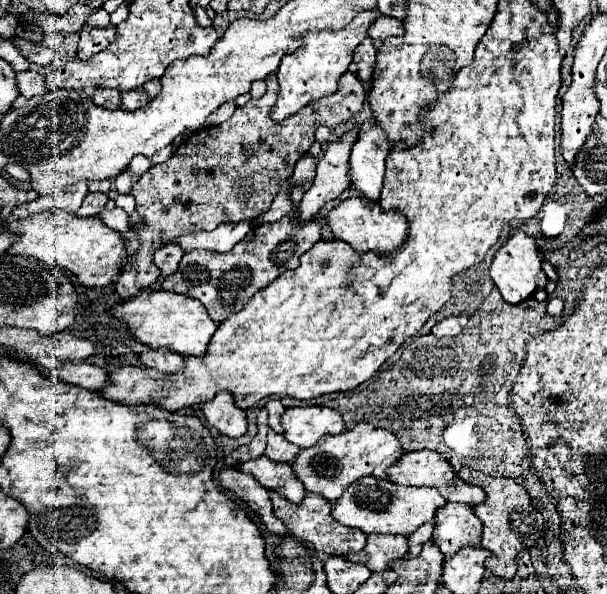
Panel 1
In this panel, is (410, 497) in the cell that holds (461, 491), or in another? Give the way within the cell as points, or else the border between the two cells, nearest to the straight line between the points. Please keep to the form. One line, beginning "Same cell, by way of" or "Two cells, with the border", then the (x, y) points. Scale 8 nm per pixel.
Two cells, with the border (388, 479), (395, 484), (403, 486), (437, 489), (439, 494), (448, 503)

